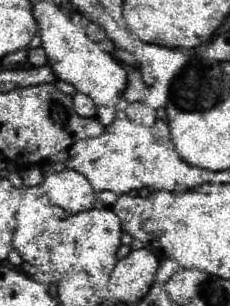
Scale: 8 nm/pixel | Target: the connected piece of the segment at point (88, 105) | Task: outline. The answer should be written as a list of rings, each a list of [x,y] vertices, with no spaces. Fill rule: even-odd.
[[[82,92],[74,96],[74,112],[80,118],[96,118],[98,116],[98,106],[94,106],[94,100]]]

